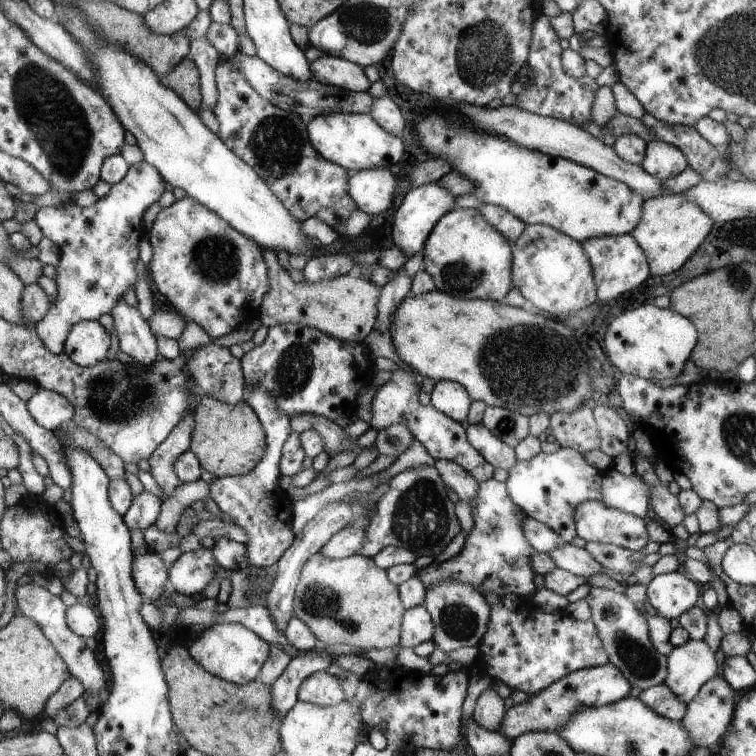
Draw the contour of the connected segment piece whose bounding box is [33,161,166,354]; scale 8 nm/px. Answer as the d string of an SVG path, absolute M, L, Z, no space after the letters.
M142 161L129 167L129 172L120 183L113 184L109 193L98 199L94 204L82 208L72 202L66 208L40 207L34 222L38 224L43 236L52 240L60 251L60 262L56 269L57 298L51 305L46 316L36 323L35 332L49 348L50 352L60 354L65 350L66 339L69 338L69 330L81 320L98 320L102 314L108 314L117 306L126 294L126 290L135 290L136 260L138 260L138 244L140 238L148 232L138 230L142 228L142 214L148 210L165 194L165 180L149 162Z

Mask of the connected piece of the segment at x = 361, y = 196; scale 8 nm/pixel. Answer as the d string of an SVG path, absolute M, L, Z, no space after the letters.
M372 168L350 175L349 194L358 204L358 209L369 215L378 215L388 210L392 204L392 194L396 190L396 178L386 168Z

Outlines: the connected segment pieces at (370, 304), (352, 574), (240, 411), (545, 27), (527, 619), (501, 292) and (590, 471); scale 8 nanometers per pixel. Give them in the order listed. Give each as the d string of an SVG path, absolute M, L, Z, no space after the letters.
M266 250L266 260L270 260L270 268L274 268L274 288L270 288L266 304L261 304L259 320L262 324L267 327L288 323L302 324L328 333L338 340L358 344L375 330L381 296L378 285L370 284L372 282L357 273L336 276L324 282L296 283L280 265L274 250Z
M316 553L302 567L294 596L294 617L302 620L316 640L328 646L350 644L363 650L394 648L401 642L404 616L400 589L371 558L352 555L328 560Z
M204 394L194 409L194 430L189 449L198 458L204 471L216 477L237 477L252 472L265 458L266 436L256 413L243 400L226 404Z
M545 15L538 16L537 22L534 24L533 27L532 47L530 48L529 56L527 59L528 68L530 68L530 72L534 74L534 80L533 83L530 84L530 88L522 88L521 91L519 90L518 79L514 80L512 91L514 94L516 94L516 100L518 100L518 104L516 104L515 108L520 108L520 110L528 110L528 112L534 112L534 114L538 114L538 116L552 117L561 121L566 121L572 123L573 125L584 124L584 122L591 122L590 120L592 120L592 104L594 104L594 98L596 98L596 90L599 89L598 82L596 82L596 79L593 79L587 74L582 76L582 78L577 78L570 76L569 73L565 71L564 61L563 61L564 51L562 50L562 46L560 46L560 39L561 37L559 37L556 30L554 30L553 24L550 24L549 17Z
M514 603L491 608L488 630L484 640L477 645L480 650L479 663L484 664L485 672L492 680L502 680L512 691L522 690L532 697L574 670L609 663L608 650L593 618L579 621L568 616L565 609L552 613L536 612Z
M456 207L436 224L425 243L424 270L432 276L436 289L466 299L495 300L499 303L513 287L513 245L500 230L494 228L479 209Z
M560 447L552 454L541 451L529 460L516 460L514 466L508 468L507 471L505 484L508 486L508 496L513 498L514 504L522 509L526 516L552 528L566 543L571 543L572 539L577 536L576 514L581 504L585 501L602 500L602 487L606 471L601 471L588 464L586 458L577 449Z

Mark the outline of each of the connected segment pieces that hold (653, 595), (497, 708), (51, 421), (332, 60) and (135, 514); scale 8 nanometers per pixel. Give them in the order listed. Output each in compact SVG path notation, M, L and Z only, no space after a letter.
M678 571L658 574L647 584L647 597L650 606L656 610L656 615L663 616L666 620L678 618L684 612L688 612L696 605L700 598L700 588L694 584L694 580L686 578Z
M491 686L488 690L484 690L480 694L480 698L476 700L476 708L474 708L473 714L474 722L478 726L496 733L502 724L502 720L504 720L506 710L504 700Z
M48 388L38 389L38 392L26 402L28 412L43 429L54 431L61 428L66 420L73 420L76 409L61 393Z
M332 55L320 56L312 65L313 79L325 85L337 86L352 92L368 92L370 80L364 69L353 61Z
M143 490L142 493L135 496L124 516L129 529L136 530L138 528L138 530L144 530L146 526L155 524L162 503L161 498L157 498L148 490Z

